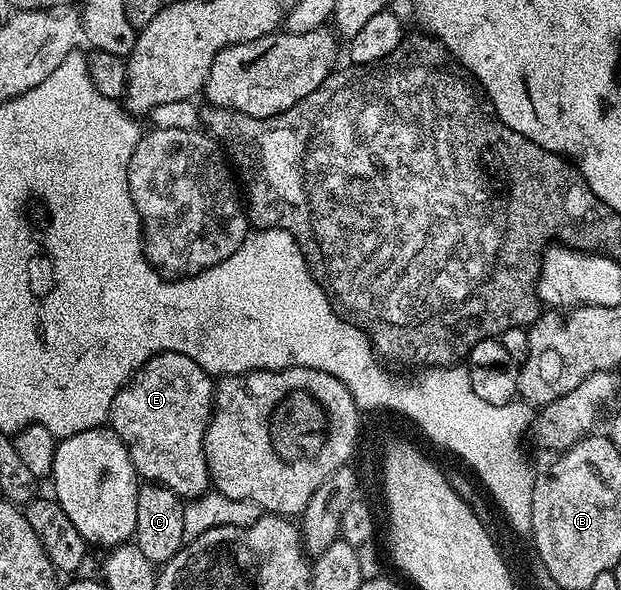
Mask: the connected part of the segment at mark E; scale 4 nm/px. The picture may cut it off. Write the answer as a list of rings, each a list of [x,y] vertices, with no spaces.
[[[162,351],[135,373],[134,377],[119,390],[117,397],[113,397],[109,427],[125,445],[135,466],[135,474],[140,480],[168,487],[184,501],[207,494],[212,481],[205,459],[203,438],[215,406],[216,386],[213,376],[189,357],[176,351]]]

